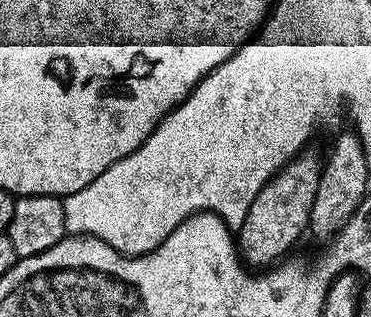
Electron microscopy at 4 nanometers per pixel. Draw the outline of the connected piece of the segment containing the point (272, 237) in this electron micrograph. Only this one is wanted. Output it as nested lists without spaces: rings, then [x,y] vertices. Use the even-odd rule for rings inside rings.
[[[304,152],[291,159],[283,169],[267,181],[265,188],[257,192],[257,200],[249,208],[245,220],[237,227],[237,249],[239,257],[248,267],[271,268],[284,261],[287,254],[299,242],[302,234],[308,233],[313,212],[313,199],[317,197],[317,184],[323,175],[323,162],[315,154]]]

